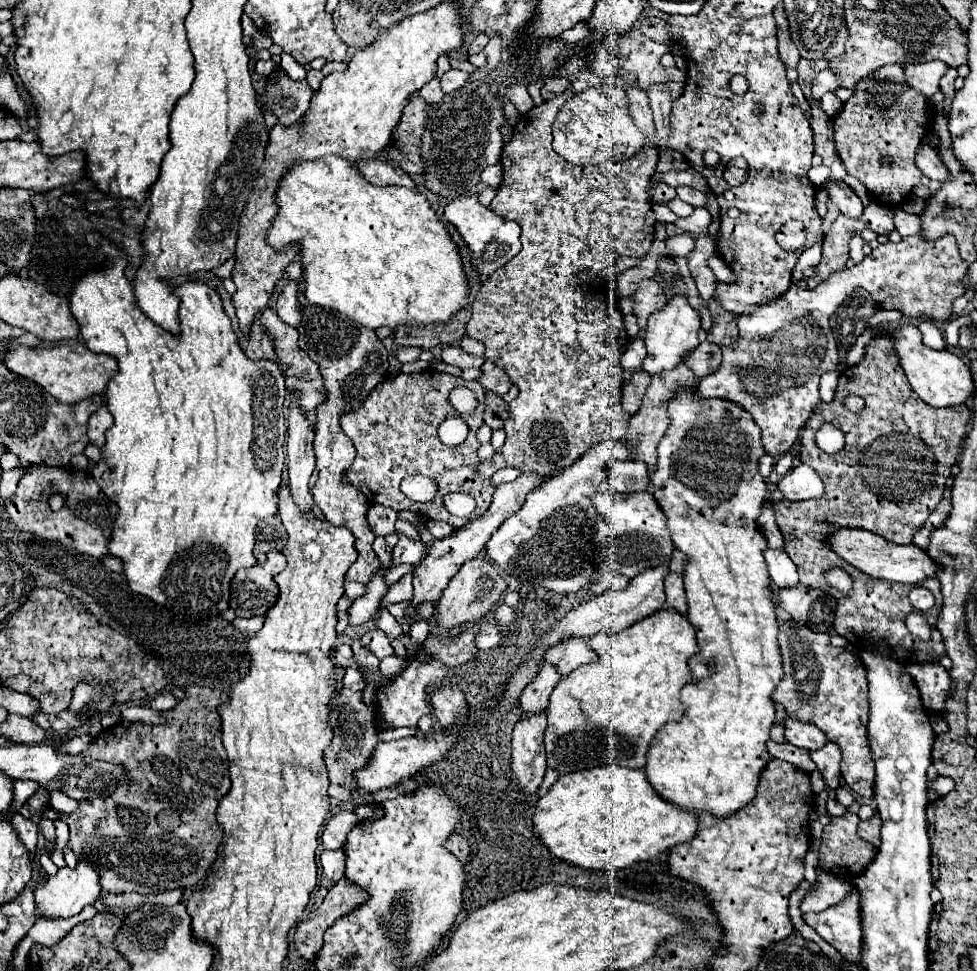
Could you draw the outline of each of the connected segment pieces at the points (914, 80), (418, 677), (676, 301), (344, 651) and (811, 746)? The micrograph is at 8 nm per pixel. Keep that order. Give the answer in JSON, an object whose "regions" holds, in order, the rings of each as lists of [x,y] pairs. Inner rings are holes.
{"regions":[[[[933,60],[933,62],[925,62],[925,64],[909,64],[905,68],[907,84],[909,84],[909,88],[931,98],[939,90],[939,78],[947,72],[947,68],[949,66],[941,60]]],[[[417,658],[407,660],[407,668],[399,676],[395,676],[393,680],[389,680],[377,692],[377,708],[379,708],[381,716],[385,718],[385,722],[391,724],[391,726],[409,726],[409,728],[415,728],[417,722],[419,722],[419,718],[431,712],[431,706],[429,706],[429,688],[443,686],[443,680],[447,676],[449,676],[449,668],[445,664],[441,664],[437,658],[433,658],[431,662],[421,662]]],[[[673,296],[663,310],[651,314],[649,318],[649,326],[645,330],[645,346],[647,346],[647,358],[643,360],[641,368],[649,374],[649,376],[655,376],[663,370],[673,370],[677,368],[683,358],[695,348],[699,346],[699,340],[697,340],[697,332],[701,328],[701,316],[695,308],[689,306],[687,298],[685,296]]],[[[341,644],[341,646],[335,650],[335,660],[337,660],[337,664],[343,666],[343,668],[349,668],[349,666],[351,666],[351,668],[359,669],[359,664],[355,662],[349,644]]],[[[787,718],[785,722],[785,740],[797,748],[805,748],[809,752],[819,750],[825,746],[825,734],[813,726],[813,724],[803,724],[797,720]]]]}

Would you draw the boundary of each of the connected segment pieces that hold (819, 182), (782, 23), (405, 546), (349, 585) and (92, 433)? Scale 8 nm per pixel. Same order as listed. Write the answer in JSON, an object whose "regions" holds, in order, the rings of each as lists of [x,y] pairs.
{"regions":[[[[824,165],[812,167],[808,172],[808,178],[815,187],[823,186],[831,177],[830,168]]],[[[779,2],[773,10],[773,16],[775,16],[775,22],[777,22],[777,38],[779,38],[779,56],[783,60],[785,66],[789,68],[797,68],[801,56],[795,48],[795,44],[791,42],[791,36],[789,36],[789,30],[787,30],[787,14],[783,10],[783,2]]],[[[399,534],[399,544],[393,548],[391,556],[393,556],[391,566],[399,566],[399,564],[417,566],[425,556],[425,544],[423,542],[413,542],[407,536]]],[[[345,582],[345,584],[343,584],[343,588],[345,588],[343,596],[345,596],[345,598],[349,598],[351,602],[353,602],[355,598],[361,598],[361,596],[367,592],[365,584],[361,584],[361,582]]],[[[105,404],[89,418],[89,440],[95,446],[103,446],[105,444],[105,430],[113,426],[113,418],[111,414],[105,410]]]]}

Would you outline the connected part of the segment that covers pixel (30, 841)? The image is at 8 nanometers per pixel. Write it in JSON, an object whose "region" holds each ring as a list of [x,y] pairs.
{"region":[[[13,814],[11,816],[11,826],[15,828],[19,840],[23,842],[23,846],[27,848],[27,852],[35,854],[35,844],[37,844],[37,826],[31,820],[25,820],[21,814]]]}

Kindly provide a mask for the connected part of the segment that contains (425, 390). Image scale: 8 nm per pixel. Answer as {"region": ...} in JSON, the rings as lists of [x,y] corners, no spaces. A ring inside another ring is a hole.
{"region":[[[431,370],[413,372],[413,374],[397,374],[389,380],[379,382],[375,390],[367,396],[361,408],[345,412],[341,416],[341,428],[343,432],[353,440],[357,448],[357,456],[351,464],[351,468],[345,472],[345,480],[355,486],[371,504],[383,504],[393,508],[395,512],[411,510],[419,516],[431,518],[431,520],[445,520],[453,524],[455,528],[461,528],[469,522],[469,518],[457,518],[449,514],[443,506],[443,496],[447,492],[465,492],[475,498],[477,510],[473,512],[473,518],[481,516],[493,498],[495,488],[491,486],[491,480],[481,480],[475,474],[477,448],[481,442],[477,440],[477,428],[483,424],[483,398],[485,390],[475,380],[463,380],[451,374]],[[455,386],[465,386],[475,392],[477,408],[473,414],[463,416],[469,424],[469,436],[463,444],[449,448],[437,438],[437,428],[445,420],[447,414],[457,414],[457,410],[449,404],[449,392]],[[409,474],[423,474],[435,480],[437,484],[437,496],[431,502],[413,502],[409,500],[401,490],[401,480]]]}

